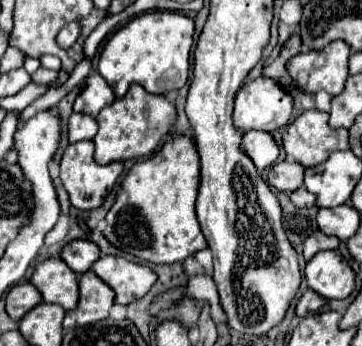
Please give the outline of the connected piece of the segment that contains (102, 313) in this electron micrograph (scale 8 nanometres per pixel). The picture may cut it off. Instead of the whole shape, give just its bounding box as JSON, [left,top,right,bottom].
[63,271,115,327]

